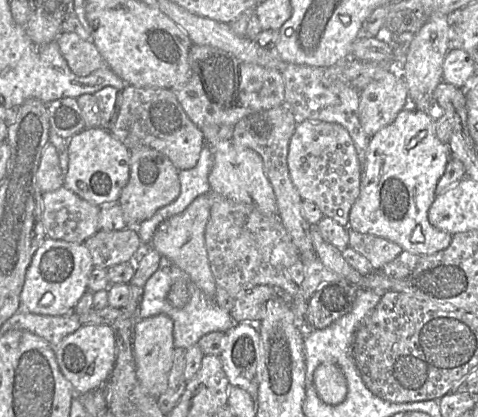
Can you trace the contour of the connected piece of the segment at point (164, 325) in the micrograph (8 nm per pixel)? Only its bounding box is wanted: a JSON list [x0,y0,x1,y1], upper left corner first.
[133,314,173,398]

